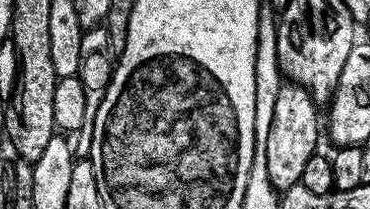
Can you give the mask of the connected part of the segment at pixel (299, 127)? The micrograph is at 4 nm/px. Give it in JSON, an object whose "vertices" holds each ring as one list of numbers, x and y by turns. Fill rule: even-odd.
{"vertices":[[289,81,281,84,276,95,267,143,268,177,280,193,302,182,304,165,308,162,308,157,312,157,319,150,318,111,319,104,314,102,314,98,303,87]]}

